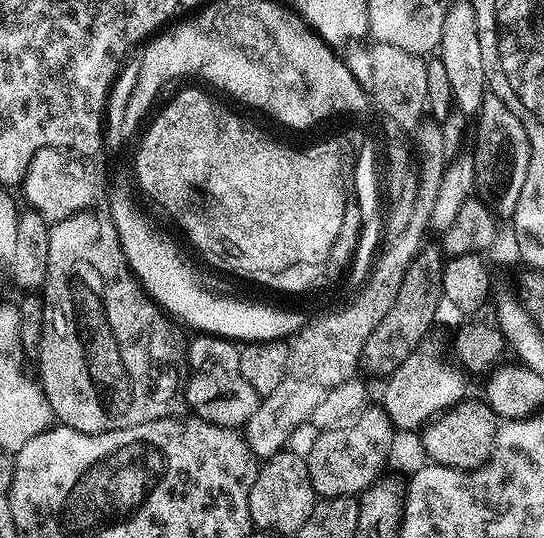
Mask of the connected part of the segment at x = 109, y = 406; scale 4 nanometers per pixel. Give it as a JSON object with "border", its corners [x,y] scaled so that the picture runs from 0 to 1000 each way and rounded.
{"border":[[[149,390],[92,420],[77,630],[66,667],[68,701],[85,730],[94,771],[112,790],[156,807],[250,796],[250,788],[316,777],[338,762],[331,695],[327,703],[331,643],[327,651],[320,613],[313,608],[314,593],[261,537],[259,524],[239,500],[208,411],[173,396]]]}

